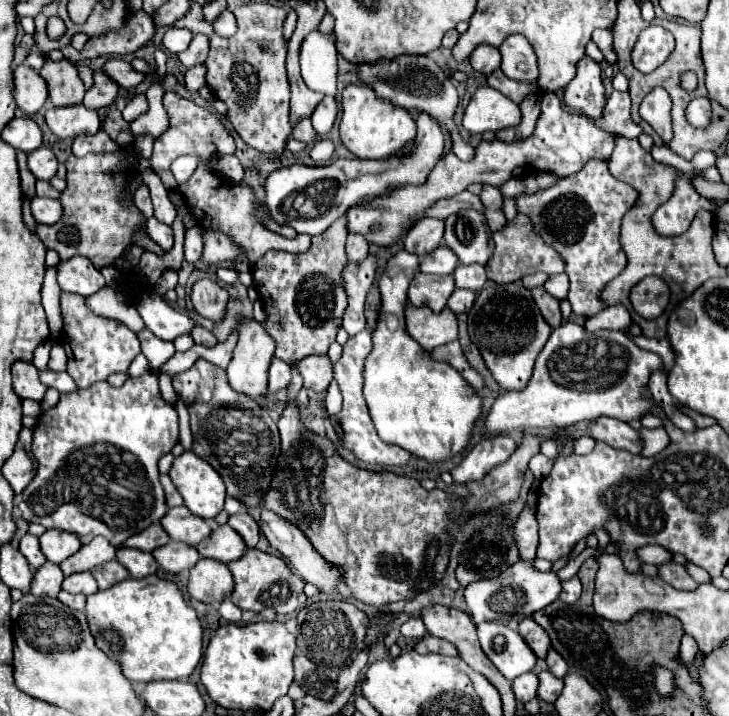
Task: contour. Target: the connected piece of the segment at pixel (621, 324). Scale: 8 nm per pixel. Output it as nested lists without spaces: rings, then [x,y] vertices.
[[[610,306],[602,310],[600,314],[594,314],[592,318],[586,318],[584,328],[586,330],[624,330],[630,324],[630,314],[624,310],[624,306]]]

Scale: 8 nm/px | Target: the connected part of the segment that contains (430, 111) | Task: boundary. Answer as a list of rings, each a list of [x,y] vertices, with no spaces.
[[[402,54],[402,56],[396,56],[394,60],[382,58],[378,62],[358,64],[356,76],[360,78],[360,82],[364,86],[372,88],[380,100],[388,100],[394,106],[402,106],[408,112],[424,112],[424,114],[432,116],[438,124],[448,128],[448,134],[452,138],[452,152],[464,162],[474,158],[474,146],[460,136],[458,126],[454,122],[454,112],[458,106],[458,92],[456,92],[454,84],[450,82],[450,74],[444,72],[444,68],[440,68],[430,56]]]

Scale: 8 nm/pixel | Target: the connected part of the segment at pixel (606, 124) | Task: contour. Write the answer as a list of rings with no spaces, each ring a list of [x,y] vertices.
[[[612,92],[612,96],[608,98],[608,104],[604,108],[604,114],[596,120],[596,126],[600,126],[602,130],[610,130],[616,136],[624,136],[624,138],[636,138],[642,134],[640,126],[636,122],[632,122],[630,118],[630,96],[628,92]]]

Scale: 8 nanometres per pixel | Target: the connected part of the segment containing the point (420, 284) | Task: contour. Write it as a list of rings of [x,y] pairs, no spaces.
[[[418,272],[410,284],[408,302],[412,306],[428,306],[434,312],[440,312],[446,306],[454,288],[456,286],[452,276],[432,276]]]

